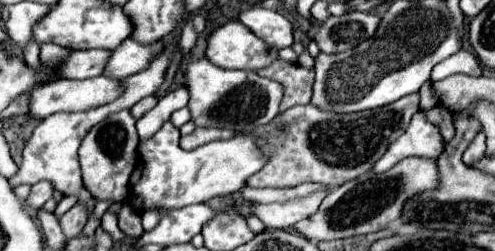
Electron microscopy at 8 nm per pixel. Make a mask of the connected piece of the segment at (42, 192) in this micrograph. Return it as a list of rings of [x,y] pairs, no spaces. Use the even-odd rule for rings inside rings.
[[[41,181],[41,183],[37,183],[37,185],[31,187],[29,197],[23,199],[23,205],[25,205],[25,207],[33,207],[33,209],[41,209],[41,207],[45,205],[45,201],[47,201],[49,197],[53,197],[53,193],[55,193],[53,185],[47,183],[47,181]]]

